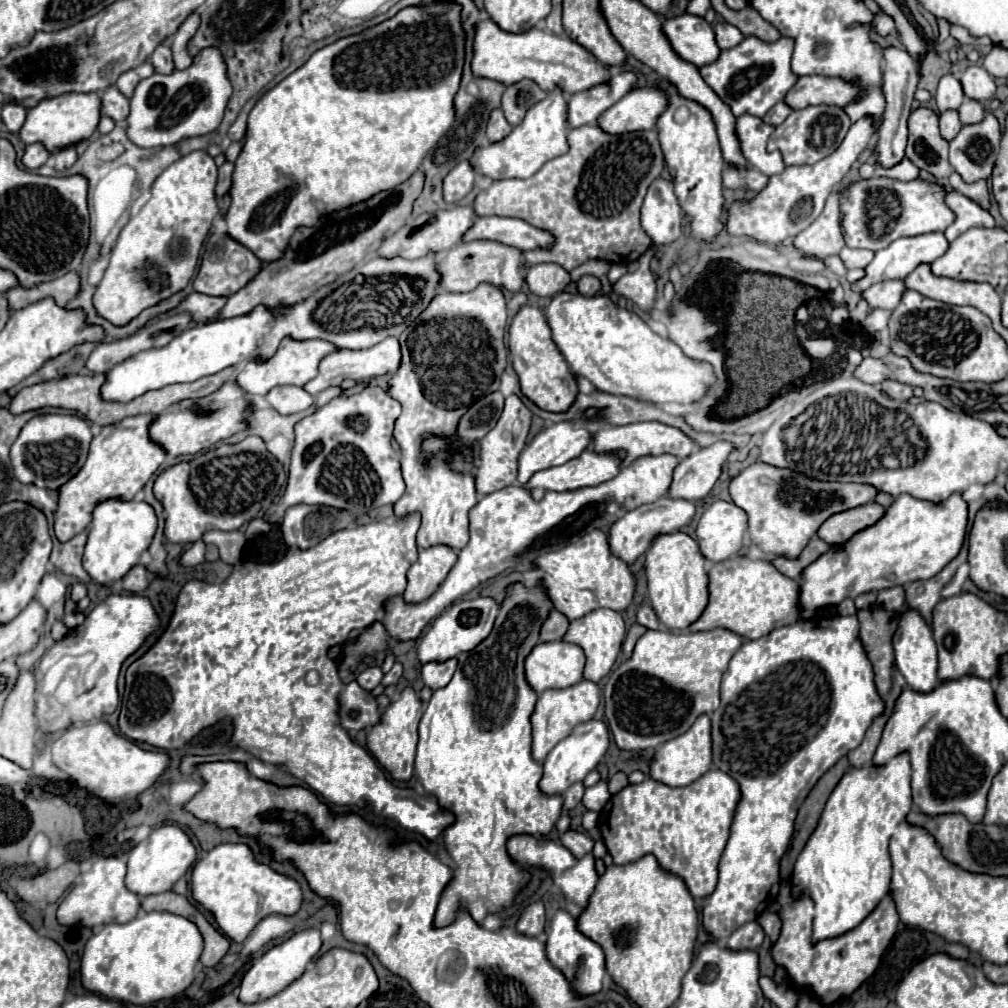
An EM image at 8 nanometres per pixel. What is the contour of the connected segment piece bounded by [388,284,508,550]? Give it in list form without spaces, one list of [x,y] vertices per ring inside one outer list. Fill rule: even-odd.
[[[482,284],[472,292],[466,294],[446,294],[438,292],[434,302],[418,316],[414,326],[404,330],[400,336],[402,350],[410,354],[412,372],[398,372],[390,380],[390,396],[400,402],[402,414],[396,420],[394,438],[400,446],[400,464],[402,464],[402,476],[406,482],[404,496],[394,504],[394,514],[398,518],[420,512],[422,514],[422,526],[418,530],[418,546],[434,546],[434,544],[446,544],[454,550],[462,550],[468,544],[468,512],[478,504],[474,476],[472,474],[460,474],[454,472],[444,458],[434,458],[434,454],[422,450],[422,440],[430,436],[440,438],[452,438],[456,436],[460,418],[468,412],[466,408],[472,406],[478,398],[488,396],[498,390],[500,376],[506,368],[506,346],[504,346],[504,330],[506,330],[506,298],[504,294],[490,284]]]

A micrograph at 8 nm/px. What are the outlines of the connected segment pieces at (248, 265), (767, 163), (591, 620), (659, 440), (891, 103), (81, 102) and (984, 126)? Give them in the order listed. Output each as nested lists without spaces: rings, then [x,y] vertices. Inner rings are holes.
[[[210,234],[208,242],[204,246],[200,270],[198,270],[196,278],[192,280],[192,286],[196,292],[202,292],[202,294],[230,296],[234,292],[238,292],[242,286],[246,286],[246,278],[254,278],[254,274],[258,274],[258,266],[260,266],[260,260],[234,238],[230,238],[228,234]],[[242,258],[244,258],[244,262],[242,262]]]
[[[746,114],[746,118],[738,118],[736,130],[738,130],[742,154],[750,162],[750,166],[754,166],[766,176],[780,174],[786,168],[782,154],[778,150],[774,152],[766,150],[766,142],[774,132],[774,126],[762,122],[762,118],[754,118]]]
[[[598,608],[598,610],[592,610],[590,614],[582,616],[580,620],[572,620],[570,628],[564,636],[564,640],[572,642],[572,644],[578,644],[586,652],[584,678],[592,680],[592,682],[598,682],[600,678],[604,678],[612,670],[612,666],[614,666],[614,662],[620,654],[624,638],[626,638],[624,618],[618,612],[610,610],[610,608]]]
[[[638,422],[638,424],[628,424],[628,426],[604,426],[594,432],[594,442],[592,448],[598,452],[610,452],[610,450],[626,450],[626,462],[622,466],[628,466],[640,456],[660,456],[660,454],[674,454],[680,460],[684,460],[694,448],[696,442],[688,438],[682,430],[662,424],[662,422]]]
[[[886,48],[884,50],[884,84],[882,84],[886,108],[884,108],[884,114],[878,126],[878,136],[876,136],[876,164],[880,164],[882,168],[892,168],[904,160],[904,148],[908,140],[906,122],[910,116],[910,106],[914,100],[916,84],[918,84],[916,60],[900,48]]]
[[[62,94],[58,98],[46,98],[38,102],[34,108],[26,110],[26,120],[18,132],[20,140],[28,146],[34,142],[42,142],[46,150],[54,152],[62,146],[76,144],[92,136],[100,120],[100,102],[98,94]]]
[[[986,114],[978,124],[966,124],[950,142],[950,164],[966,180],[990,178],[1000,150],[1000,124]]]

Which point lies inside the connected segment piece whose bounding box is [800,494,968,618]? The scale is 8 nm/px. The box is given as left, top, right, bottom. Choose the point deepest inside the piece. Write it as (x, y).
(915, 539)

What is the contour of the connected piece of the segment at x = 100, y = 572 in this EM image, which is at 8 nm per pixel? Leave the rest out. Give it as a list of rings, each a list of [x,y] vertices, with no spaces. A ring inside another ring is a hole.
[[[108,498],[94,508],[94,518],[88,526],[88,544],[84,552],[84,570],[98,584],[120,580],[130,566],[136,566],[140,554],[150,546],[158,528],[158,518],[148,502]]]

